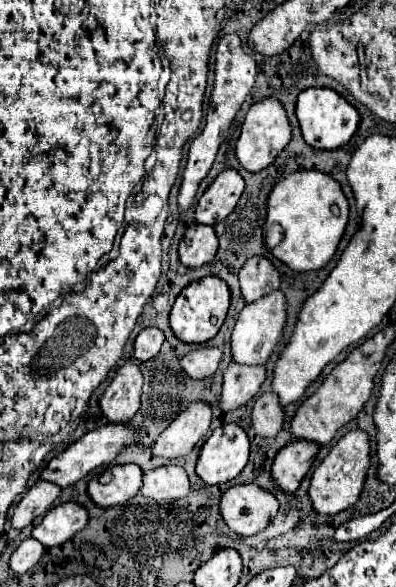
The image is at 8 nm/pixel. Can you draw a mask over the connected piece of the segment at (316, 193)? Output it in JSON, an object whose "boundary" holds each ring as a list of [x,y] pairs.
{"boundary":[[[296,171],[284,179],[280,179],[270,197],[268,197],[268,205],[266,205],[266,225],[270,227],[272,223],[278,223],[282,227],[282,243],[278,247],[274,247],[270,253],[282,261],[284,265],[288,265],[292,271],[318,271],[322,269],[330,257],[334,255],[340,237],[346,229],[348,223],[348,201],[340,189],[340,183],[334,181],[332,177],[328,177],[326,173],[320,171]]]}

